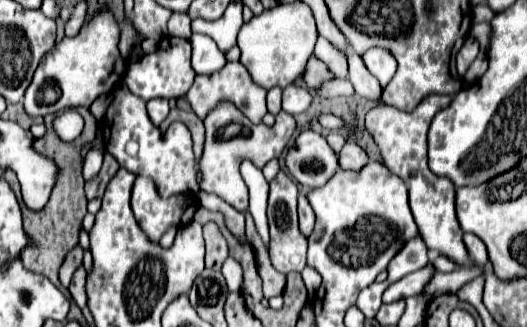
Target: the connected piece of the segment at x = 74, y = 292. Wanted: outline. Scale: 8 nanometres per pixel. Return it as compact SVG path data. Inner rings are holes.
M79 267L79 269L75 271L75 275L73 275L71 285L69 285L71 297L75 299L75 303L77 303L81 309L85 309L85 307L87 307L87 295L85 295L85 277L87 277L85 269L83 269L83 267Z

